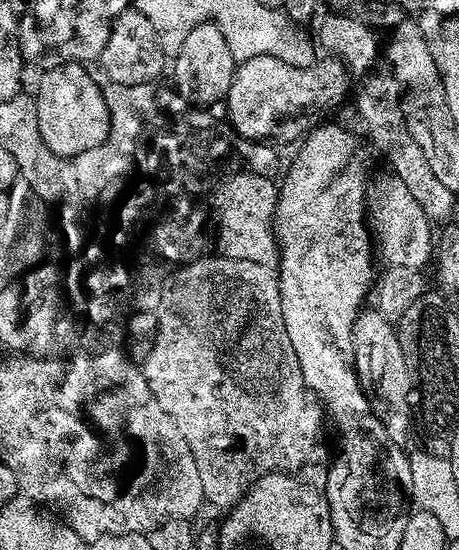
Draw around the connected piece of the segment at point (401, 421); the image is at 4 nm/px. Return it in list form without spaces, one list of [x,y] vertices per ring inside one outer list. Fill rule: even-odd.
[[[376,309],[360,310],[355,319],[355,324],[351,330],[351,345],[353,348],[353,366],[355,376],[359,379],[359,386],[362,387],[368,403],[371,405],[371,411],[385,425],[389,433],[392,444],[399,445],[407,439],[407,398],[413,395],[413,380],[409,369],[405,365],[405,353],[401,353],[399,336],[392,322],[387,321]]]

